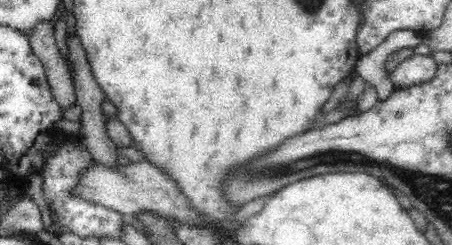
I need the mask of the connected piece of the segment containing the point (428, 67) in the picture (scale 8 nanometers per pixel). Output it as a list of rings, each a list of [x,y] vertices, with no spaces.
[[[413,53],[406,61],[402,61],[391,73],[394,91],[415,87],[433,81],[436,77],[436,62],[431,55],[421,56]]]

